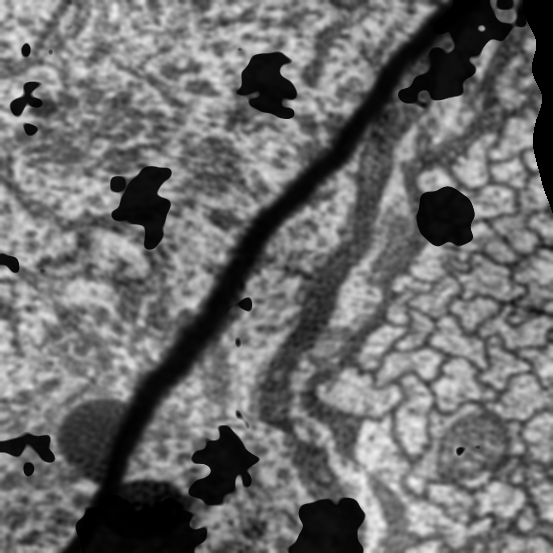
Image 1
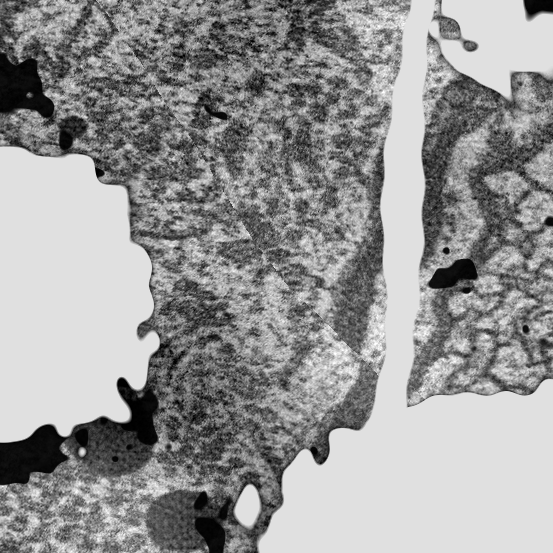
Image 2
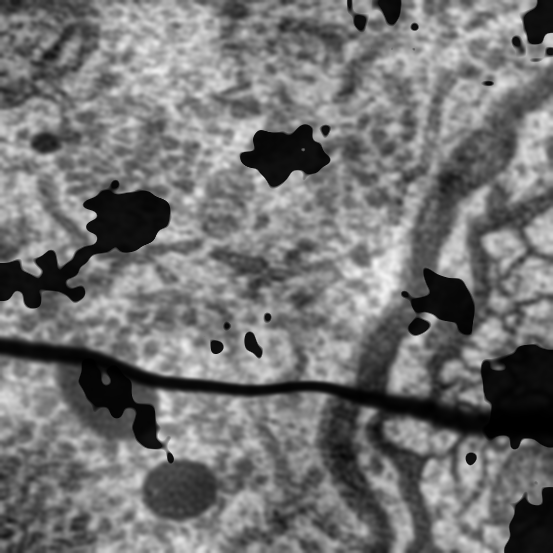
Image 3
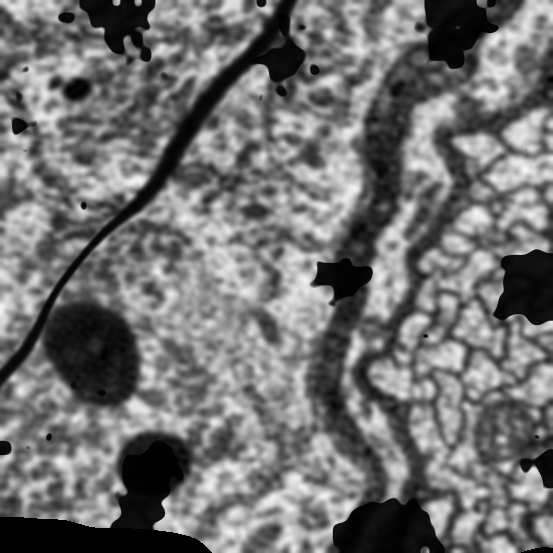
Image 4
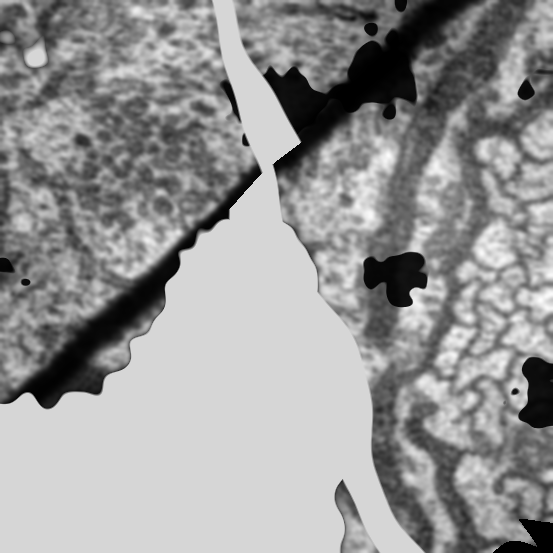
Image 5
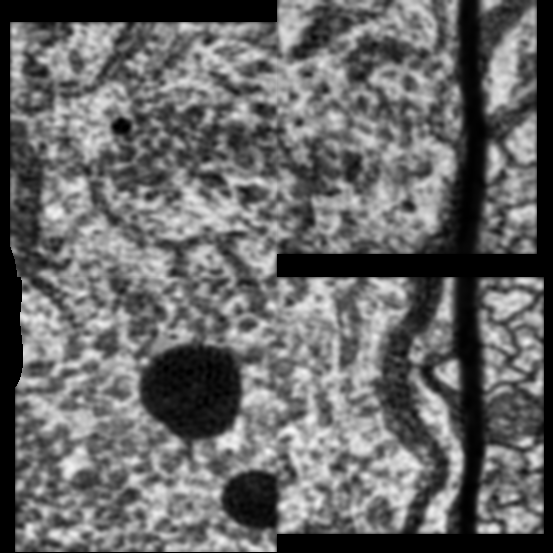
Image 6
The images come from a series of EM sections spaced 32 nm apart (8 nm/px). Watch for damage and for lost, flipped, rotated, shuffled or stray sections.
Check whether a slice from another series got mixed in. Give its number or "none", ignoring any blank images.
none

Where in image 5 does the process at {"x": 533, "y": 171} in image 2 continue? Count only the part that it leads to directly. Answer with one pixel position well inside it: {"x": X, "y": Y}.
{"x": 541, "y": 141}

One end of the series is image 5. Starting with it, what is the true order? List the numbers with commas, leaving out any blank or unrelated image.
5, 6, 1, 3, 4, 2

